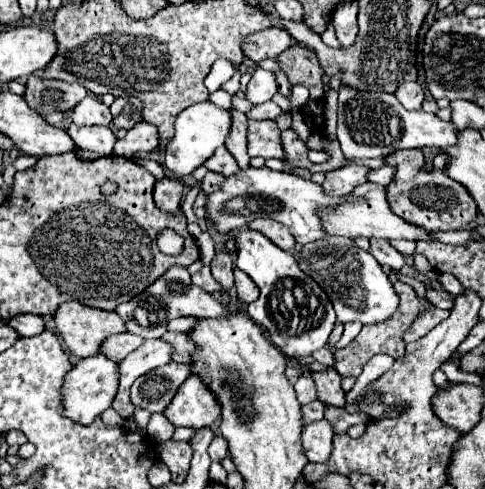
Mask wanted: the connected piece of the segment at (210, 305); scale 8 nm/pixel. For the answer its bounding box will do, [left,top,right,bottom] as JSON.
[115,266,223,338]

